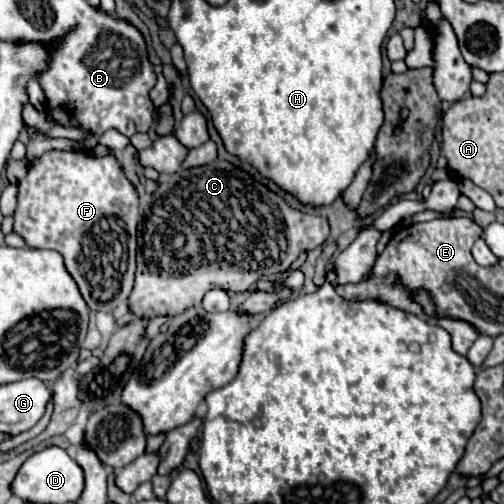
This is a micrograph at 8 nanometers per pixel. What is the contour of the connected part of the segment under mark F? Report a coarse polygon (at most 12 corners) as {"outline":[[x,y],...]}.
{"outline":[[48,152],[14,232],[90,310],[132,292],[138,194],[114,156]]}

